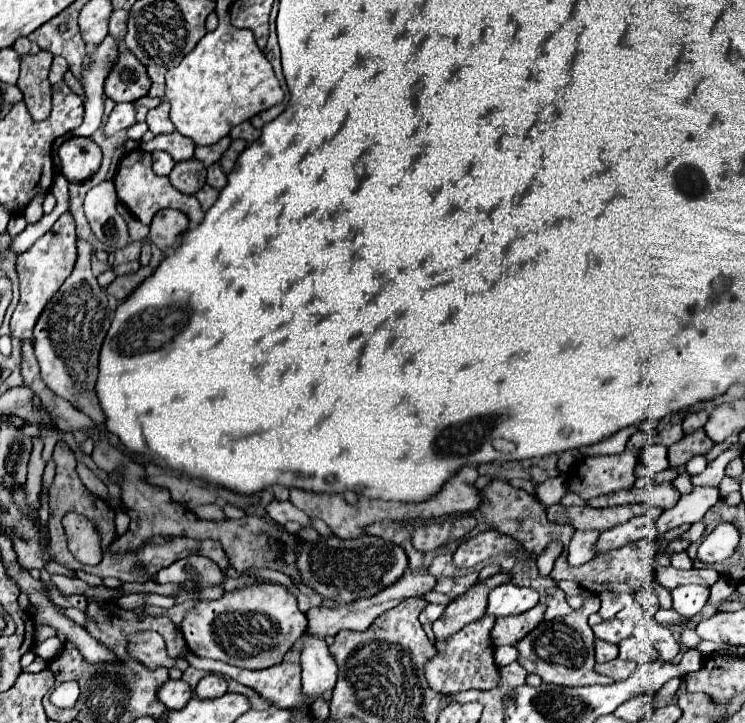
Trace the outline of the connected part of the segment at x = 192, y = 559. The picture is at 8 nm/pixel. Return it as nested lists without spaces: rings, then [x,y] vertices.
[[[188,555],[180,561],[174,561],[170,567],[164,567],[156,573],[156,583],[174,583],[182,585],[190,593],[198,593],[206,587],[220,587],[224,581],[218,565],[204,555]]]

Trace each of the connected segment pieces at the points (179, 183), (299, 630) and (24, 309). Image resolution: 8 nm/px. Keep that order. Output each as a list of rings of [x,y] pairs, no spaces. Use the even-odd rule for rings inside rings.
[[[188,159],[188,161],[180,161],[174,165],[172,173],[170,173],[170,183],[182,191],[182,193],[196,193],[204,187],[206,183],[206,167],[202,161],[198,159]]]
[[[256,583],[246,589],[228,591],[218,601],[196,603],[194,609],[190,609],[188,615],[184,617],[184,639],[188,643],[188,649],[198,657],[218,659],[228,665],[236,665],[244,669],[266,669],[282,663],[282,657],[294,645],[294,641],[306,631],[306,627],[308,627],[308,619],[298,609],[296,597],[286,587],[278,583]]]
[[[64,213],[48,233],[44,233],[28,251],[18,255],[16,273],[20,279],[20,303],[10,319],[10,329],[16,339],[32,339],[36,317],[42,313],[52,293],[56,293],[56,289],[60,289],[64,279],[72,273],[76,263],[76,229],[72,229],[72,221],[72,213]]]

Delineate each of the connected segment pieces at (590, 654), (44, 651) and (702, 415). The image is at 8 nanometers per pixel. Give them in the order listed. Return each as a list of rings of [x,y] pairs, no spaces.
[[[584,609],[572,611],[566,617],[558,617],[552,621],[542,621],[532,633],[528,633],[520,643],[516,643],[520,651],[520,665],[528,673],[538,675],[544,683],[562,685],[562,687],[584,687],[584,685],[612,685],[610,677],[598,675],[594,671],[594,633],[588,625],[588,615]]]
[[[50,637],[50,639],[46,639],[44,643],[38,645],[36,653],[38,653],[44,661],[50,661],[52,657],[58,657],[58,653],[62,653],[60,649],[64,649],[64,645],[60,643],[60,639],[58,639],[58,637]]]
[[[696,411],[696,413],[690,413],[684,423],[682,423],[682,429],[684,433],[694,433],[696,429],[702,429],[702,425],[708,421],[708,413],[706,411]]]

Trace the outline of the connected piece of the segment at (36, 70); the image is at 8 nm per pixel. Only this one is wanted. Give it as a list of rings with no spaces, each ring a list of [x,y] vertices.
[[[48,51],[22,57],[20,79],[16,85],[24,93],[24,103],[34,121],[44,121],[52,113],[52,85],[48,83],[50,65],[52,53]]]

